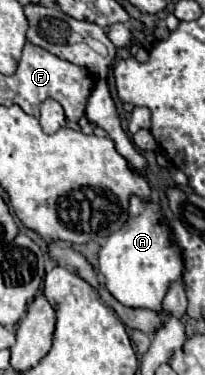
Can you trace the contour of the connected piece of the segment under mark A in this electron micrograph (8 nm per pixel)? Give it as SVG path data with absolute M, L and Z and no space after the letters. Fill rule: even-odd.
M133 196L129 214L131 216L125 226L111 234L99 250L99 274L103 276L105 288L123 306L163 312L161 302L169 284L173 280L181 280L181 252L171 244L169 228L163 224L157 204L143 202Z

